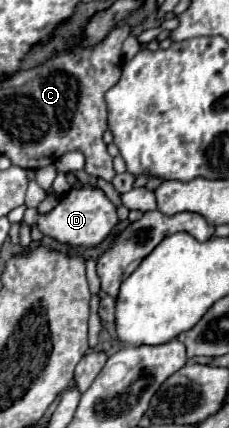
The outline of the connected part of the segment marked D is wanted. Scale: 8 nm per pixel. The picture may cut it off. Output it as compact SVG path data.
M82 186L72 188L68 194L64 194L60 204L50 214L40 216L36 208L27 208L23 222L38 224L42 234L48 234L60 242L68 242L72 246L96 246L110 234L112 226L118 222L118 216L116 206L106 198L106 194L98 186Z

